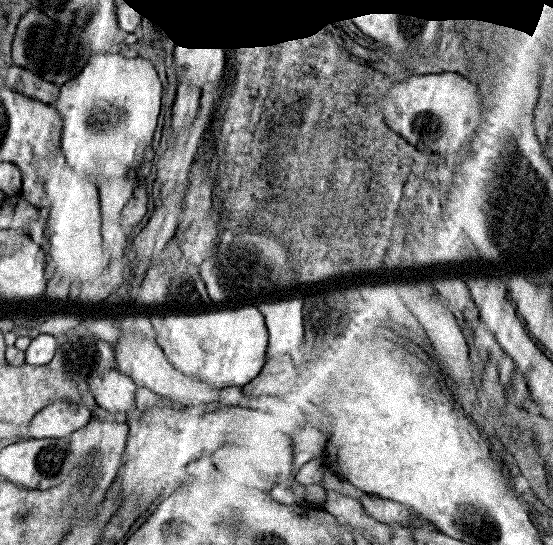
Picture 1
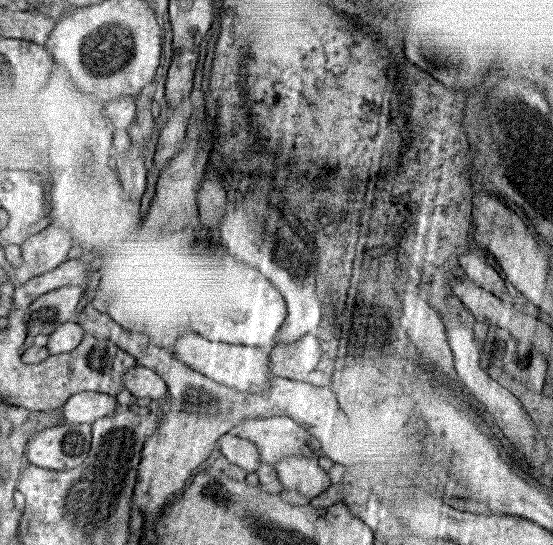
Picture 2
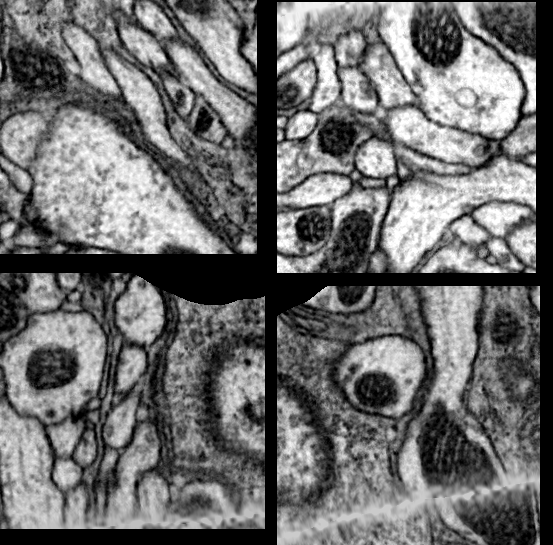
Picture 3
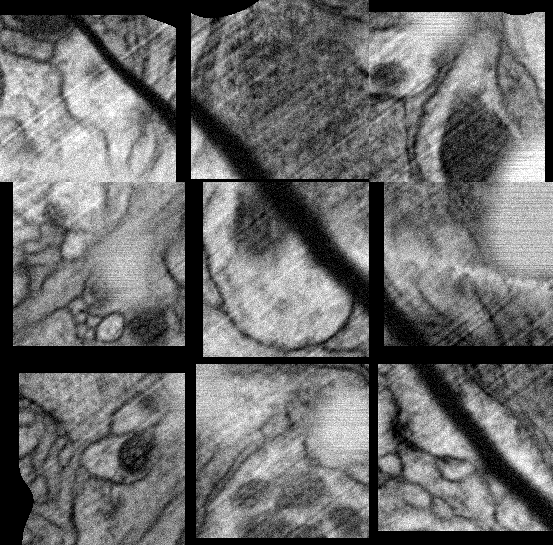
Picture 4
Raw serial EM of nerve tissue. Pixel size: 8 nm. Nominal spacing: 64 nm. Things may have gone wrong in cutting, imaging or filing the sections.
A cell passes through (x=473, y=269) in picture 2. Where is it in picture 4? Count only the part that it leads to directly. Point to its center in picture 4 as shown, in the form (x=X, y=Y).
(x=449, y=236)

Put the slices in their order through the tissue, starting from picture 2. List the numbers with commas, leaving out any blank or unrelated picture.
2, 3, 1, 4

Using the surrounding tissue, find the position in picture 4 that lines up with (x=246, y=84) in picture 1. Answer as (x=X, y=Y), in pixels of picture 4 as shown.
(x=227, y=34)

